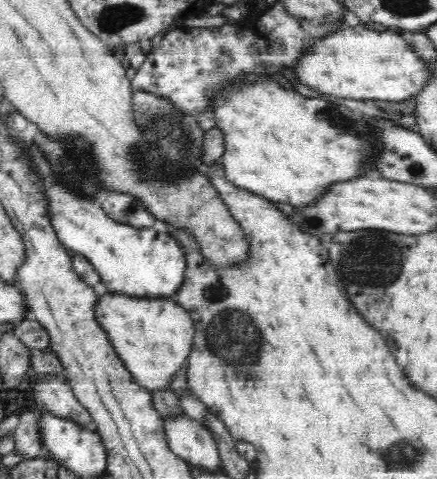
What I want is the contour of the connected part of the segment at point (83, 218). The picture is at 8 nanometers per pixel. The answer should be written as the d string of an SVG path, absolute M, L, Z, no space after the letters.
M32 145L31 158L40 177L44 177L47 185L47 201L50 201L52 227L55 227L56 236L60 244L76 254L86 257L100 275L100 286L103 292L111 291L112 294L124 294L136 298L170 298L175 299L177 291L184 284L185 279L185 253L180 243L168 231L160 226L153 228L134 228L130 225L117 224L103 211L102 205L96 199L80 196L68 189L66 185L54 180L50 175L46 156L42 151Z

